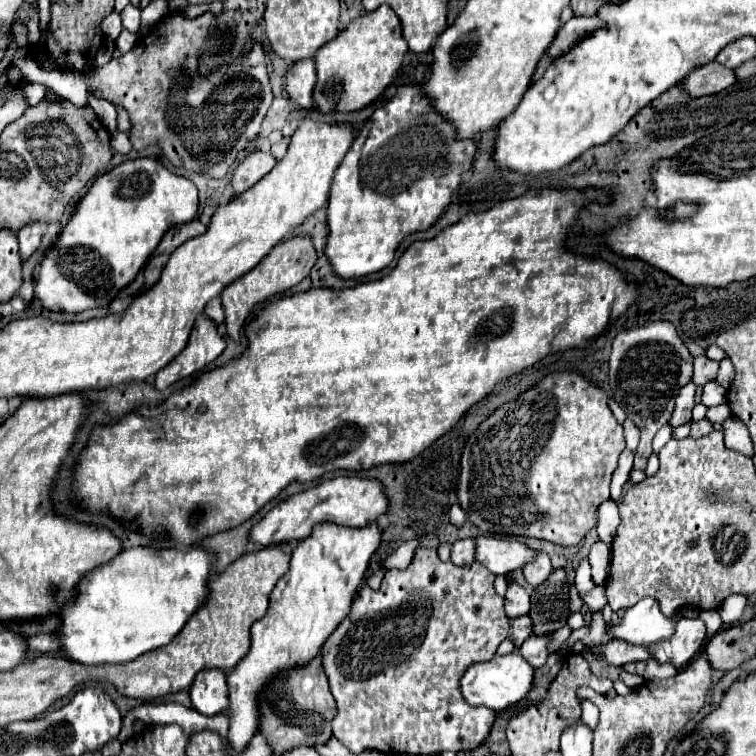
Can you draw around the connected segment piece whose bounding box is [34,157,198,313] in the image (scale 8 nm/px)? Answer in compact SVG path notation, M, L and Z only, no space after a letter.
M154 157L124 161L94 181L58 241L46 251L36 275L36 299L50 311L80 313L108 305L162 241L168 227L198 215L196 185L168 171Z

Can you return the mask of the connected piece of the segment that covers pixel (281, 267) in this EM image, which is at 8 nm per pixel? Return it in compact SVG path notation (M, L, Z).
M298 235L292 237L290 241L274 247L274 251L270 251L270 255L266 259L262 259L262 263L258 263L258 267L254 267L254 271L242 275L240 279L236 279L234 283L230 283L228 289L224 289L222 293L222 307L226 313L226 327L228 327L228 335L240 343L240 331L242 325L246 321L246 317L252 313L252 309L266 301L268 297L276 295L276 293L284 293L288 287L298 285L304 277L308 277L312 265L316 261L316 251L308 239L308 235Z

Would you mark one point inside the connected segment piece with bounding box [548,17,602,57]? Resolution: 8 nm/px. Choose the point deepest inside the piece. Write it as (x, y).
(577, 28)

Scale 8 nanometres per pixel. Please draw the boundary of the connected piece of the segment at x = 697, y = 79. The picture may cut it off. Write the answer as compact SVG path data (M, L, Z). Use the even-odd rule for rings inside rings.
M710 61L702 65L698 71L692 71L684 81L682 89L692 97L712 95L724 91L736 83L736 73L728 67L722 67L718 61Z

